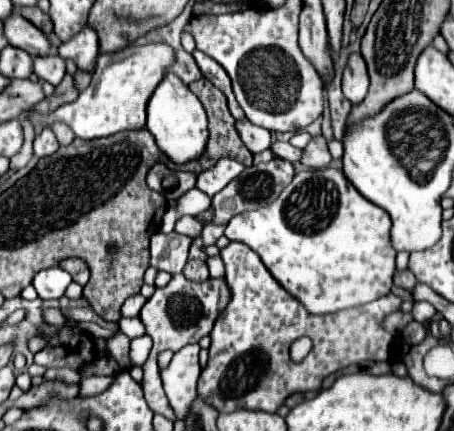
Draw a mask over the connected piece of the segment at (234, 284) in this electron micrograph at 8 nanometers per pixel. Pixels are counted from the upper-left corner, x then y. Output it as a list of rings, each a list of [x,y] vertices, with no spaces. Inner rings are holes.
[[[230,242],[222,250],[222,260],[226,264],[230,302],[210,332],[210,358],[198,380],[198,394],[220,412],[238,408],[276,412],[290,394],[320,390],[322,380],[336,370],[364,360],[390,360],[394,334],[382,322],[388,314],[400,310],[402,298],[396,294],[386,294],[364,306],[316,316],[268,274],[258,254],[248,246]],[[300,336],[310,336],[314,346],[302,362],[292,362],[288,350]]]

